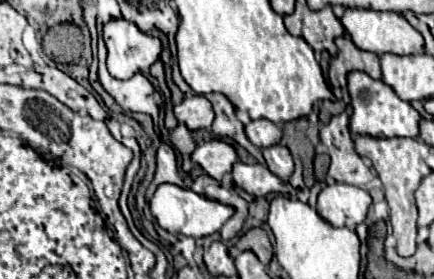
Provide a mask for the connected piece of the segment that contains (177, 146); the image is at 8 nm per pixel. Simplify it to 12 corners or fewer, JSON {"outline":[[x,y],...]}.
{"outline":[[179,123],[171,131],[170,144],[182,155],[182,169],[193,169],[196,148],[191,131]]}

